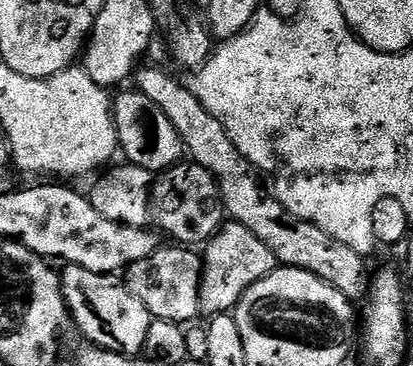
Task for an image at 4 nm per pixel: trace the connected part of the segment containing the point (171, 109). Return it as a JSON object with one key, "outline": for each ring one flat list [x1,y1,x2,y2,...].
{"outline":[[139,66,136,72,137,90,172,121,173,128,179,133,180,141,183,142,189,162,208,169,208,173,214,175,214,180,217,181,222,194,222,206,225,207,227,216,233,222,244,225,244,229,249,229,256,237,260,237,260,241,264,241,264,245,268,245,268,250,272,252,275,264,292,269,304,269,308,273,320,277,328,285,340,289,340,293,344,293,344,297,348,297,351,302,363,302,372,285,371,278,368,277,365,258,356,253,356,249,344,245,344,241,336,241,336,237,324,233,324,229,320,229,320,225,312,225,308,221,288,213,288,209,284,209,282,202,274,196,273,190,267,184,266,187,262,184,263,176,247,161,244,153,240,153,240,149,236,149,232,137,228,137,228,129,224,129,224,125,220,125,220,121,216,121,216,117,212,117,212,113,208,113,208,109,204,109,204,105,200,105,200,101,196,101,189,86,182,84,181,87,162,67,146,66]]}

